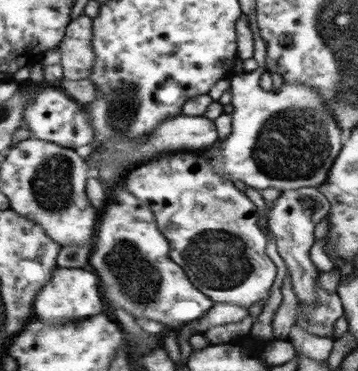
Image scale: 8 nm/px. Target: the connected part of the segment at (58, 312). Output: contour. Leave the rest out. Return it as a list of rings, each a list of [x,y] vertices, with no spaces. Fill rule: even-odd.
[[[57,266],[53,279],[37,294],[35,316],[46,324],[70,324],[88,320],[90,316],[100,314],[102,308],[104,304],[98,290],[98,278],[92,270]]]

